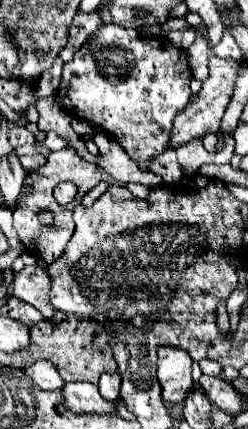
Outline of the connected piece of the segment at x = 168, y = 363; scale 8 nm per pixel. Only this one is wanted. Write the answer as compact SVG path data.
M159 346L157 356L157 376L163 388L163 400L183 402L193 388L191 356L181 348L171 346Z

